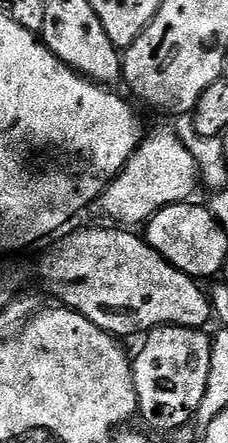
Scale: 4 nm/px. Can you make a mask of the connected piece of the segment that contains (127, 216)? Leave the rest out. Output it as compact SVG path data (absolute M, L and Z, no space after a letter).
M170 125L159 126L150 130L140 140L139 148L130 156L129 162L122 170L107 184L105 191L90 207L90 213L103 216L110 223L127 228L137 228L149 221L161 208L169 205L181 204L190 201L194 196L193 192L201 182L197 162L191 151L182 144L175 131Z

